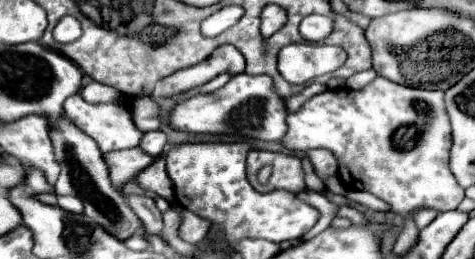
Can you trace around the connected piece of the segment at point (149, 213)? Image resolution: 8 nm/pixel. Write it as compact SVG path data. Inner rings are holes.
M129 194L127 204L133 206L133 212L137 212L137 216L141 218L145 232L149 232L149 234L159 234L161 232L163 220L161 220L161 212L157 210L153 198L141 196L141 194Z

